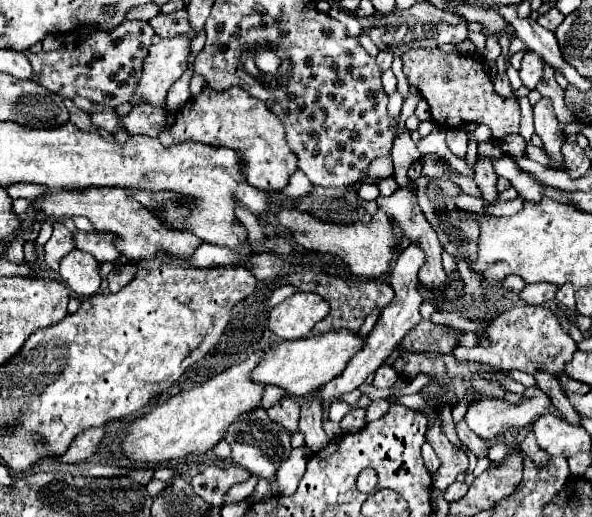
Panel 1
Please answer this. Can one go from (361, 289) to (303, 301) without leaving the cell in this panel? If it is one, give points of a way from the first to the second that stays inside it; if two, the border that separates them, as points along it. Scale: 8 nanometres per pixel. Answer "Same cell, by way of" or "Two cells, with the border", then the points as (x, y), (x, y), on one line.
Two cells, with the border (300, 291), (314, 292), (321, 296), (330, 306), (329, 315), (310, 331), (310, 335)

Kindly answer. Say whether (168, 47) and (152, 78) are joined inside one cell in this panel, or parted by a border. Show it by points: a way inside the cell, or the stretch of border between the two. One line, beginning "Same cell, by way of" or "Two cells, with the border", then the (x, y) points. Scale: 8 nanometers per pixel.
Same cell, by way of (152, 77)

